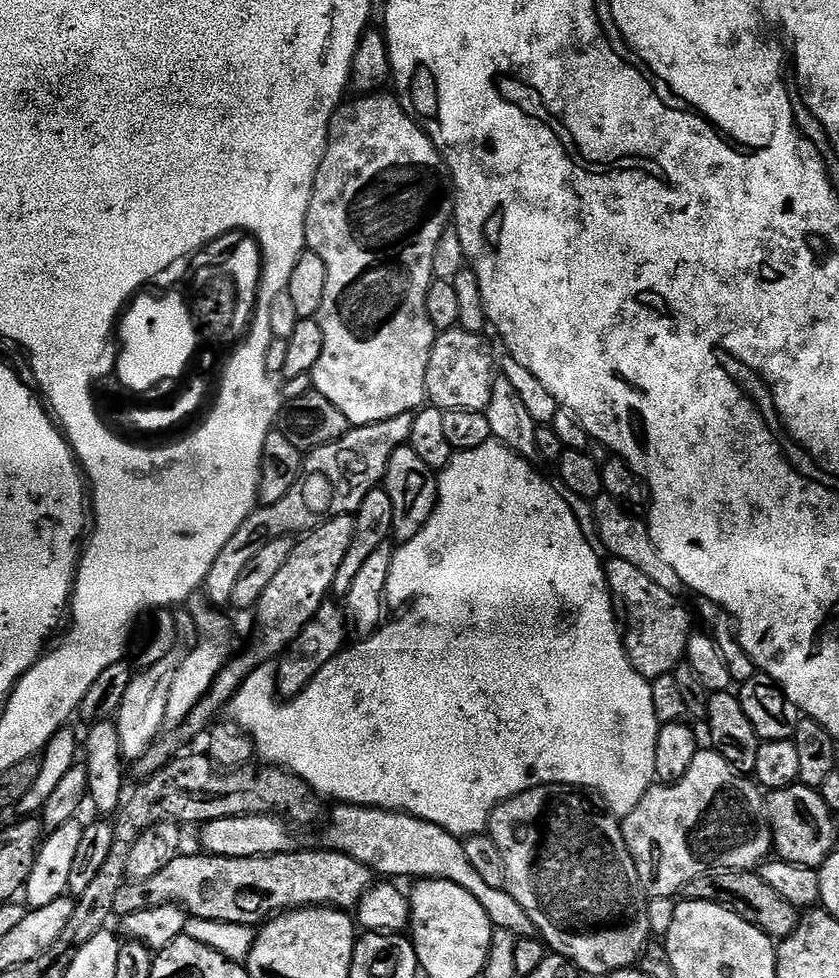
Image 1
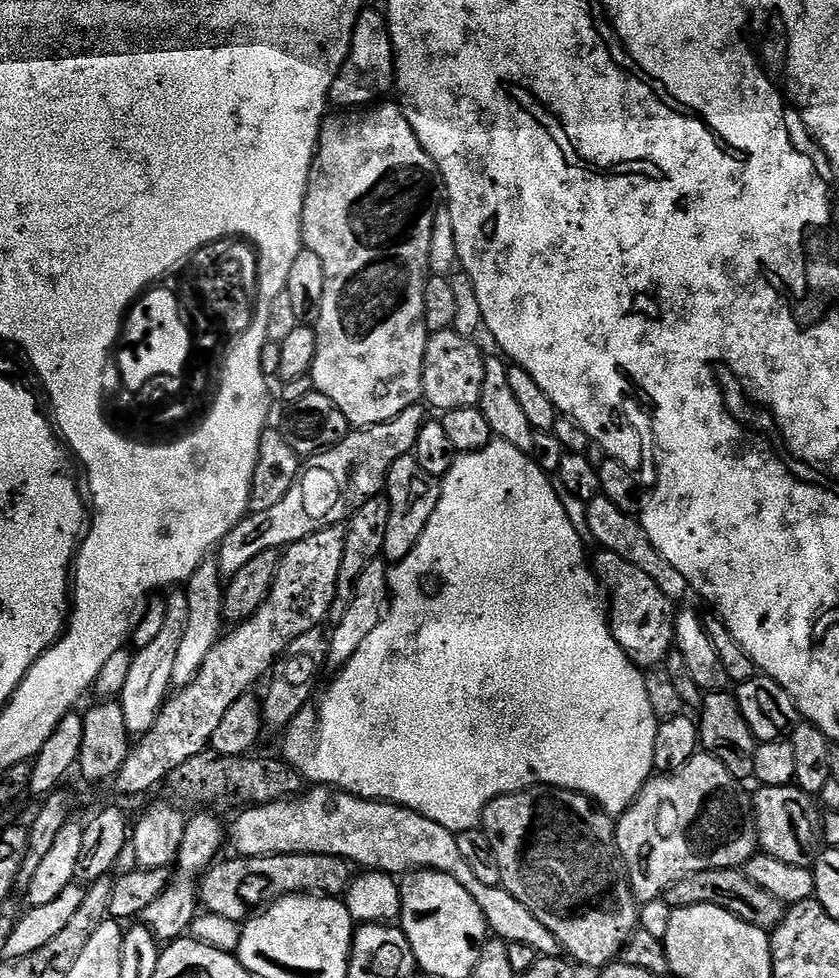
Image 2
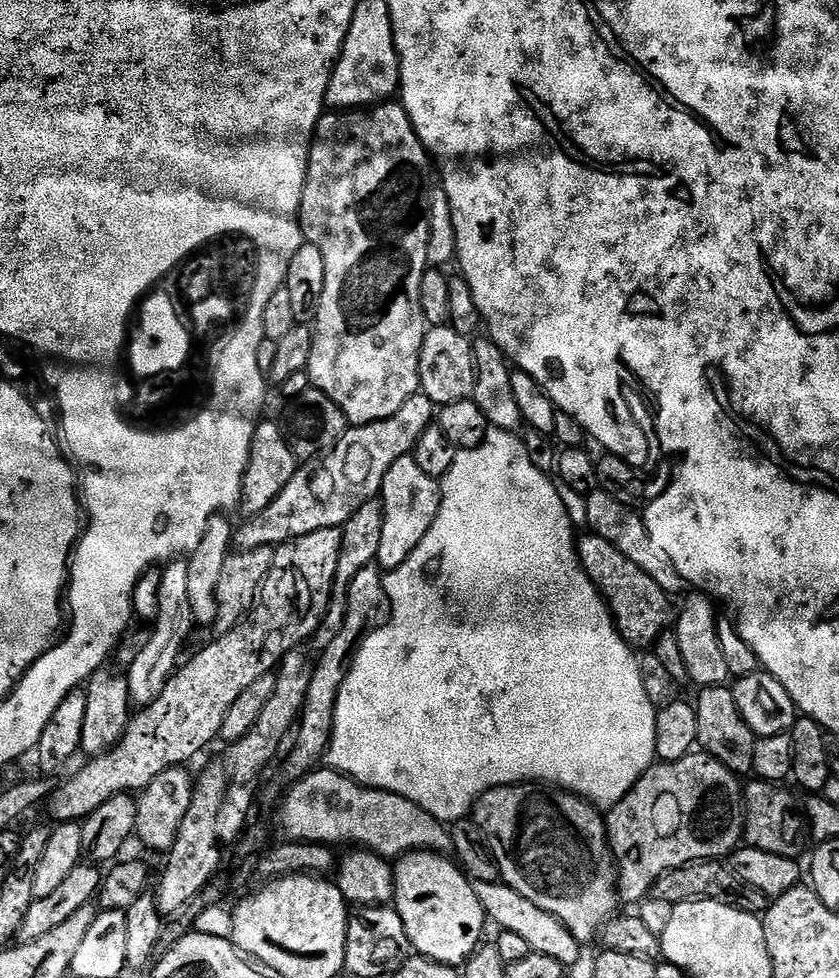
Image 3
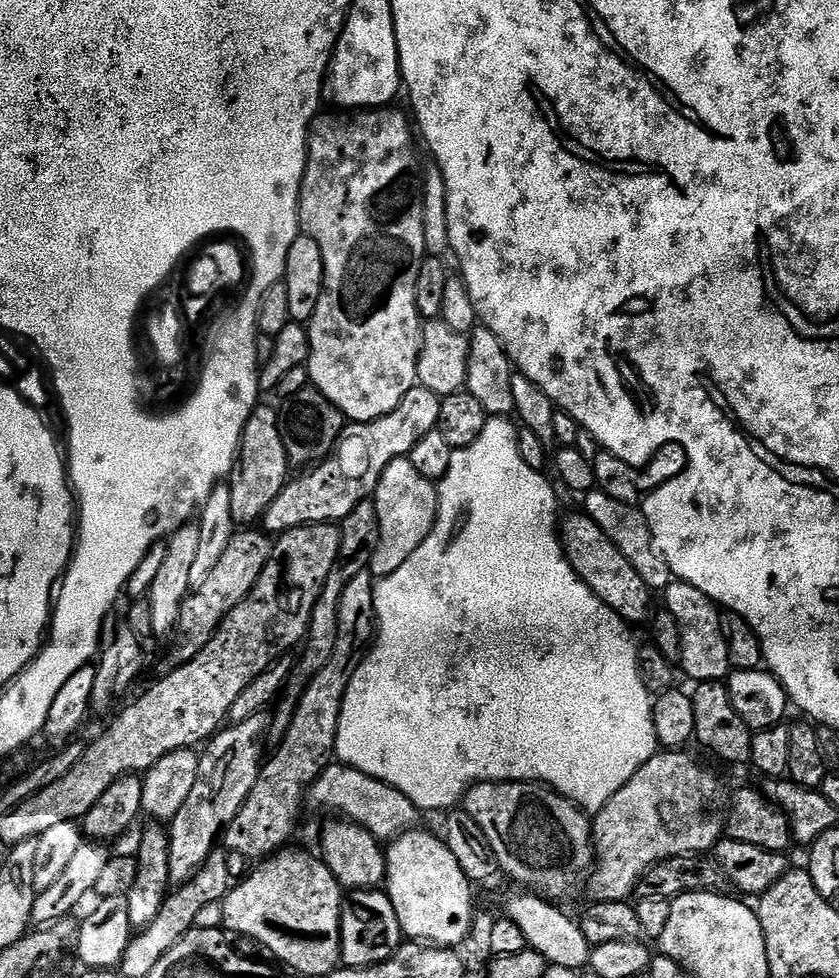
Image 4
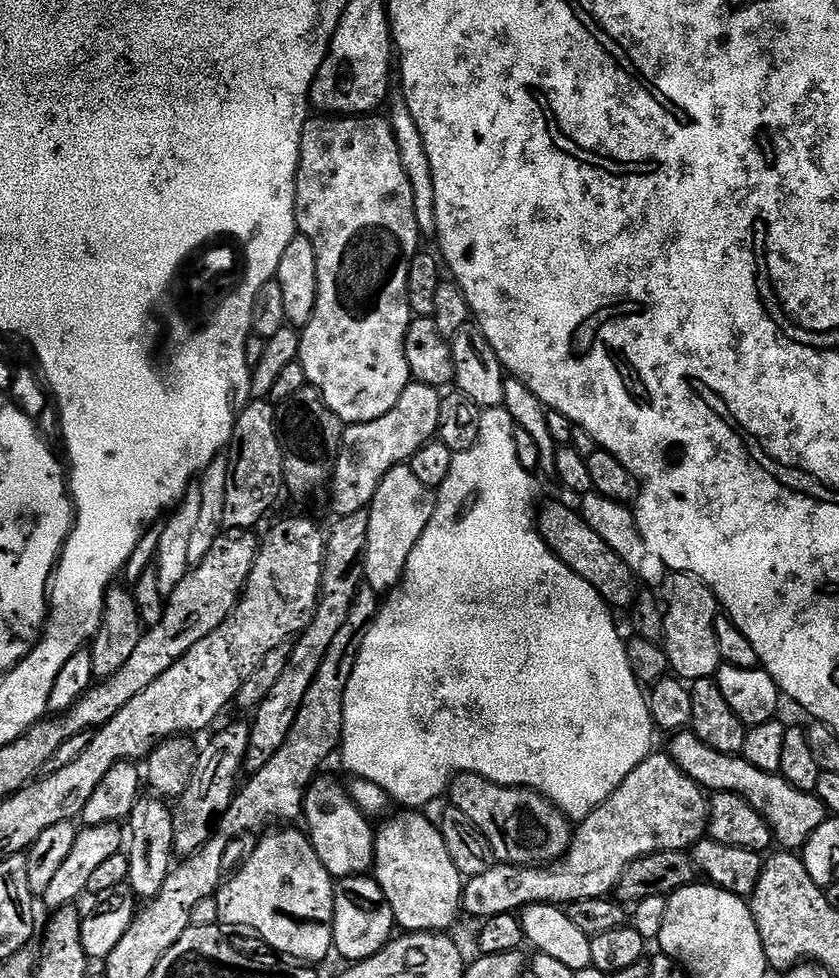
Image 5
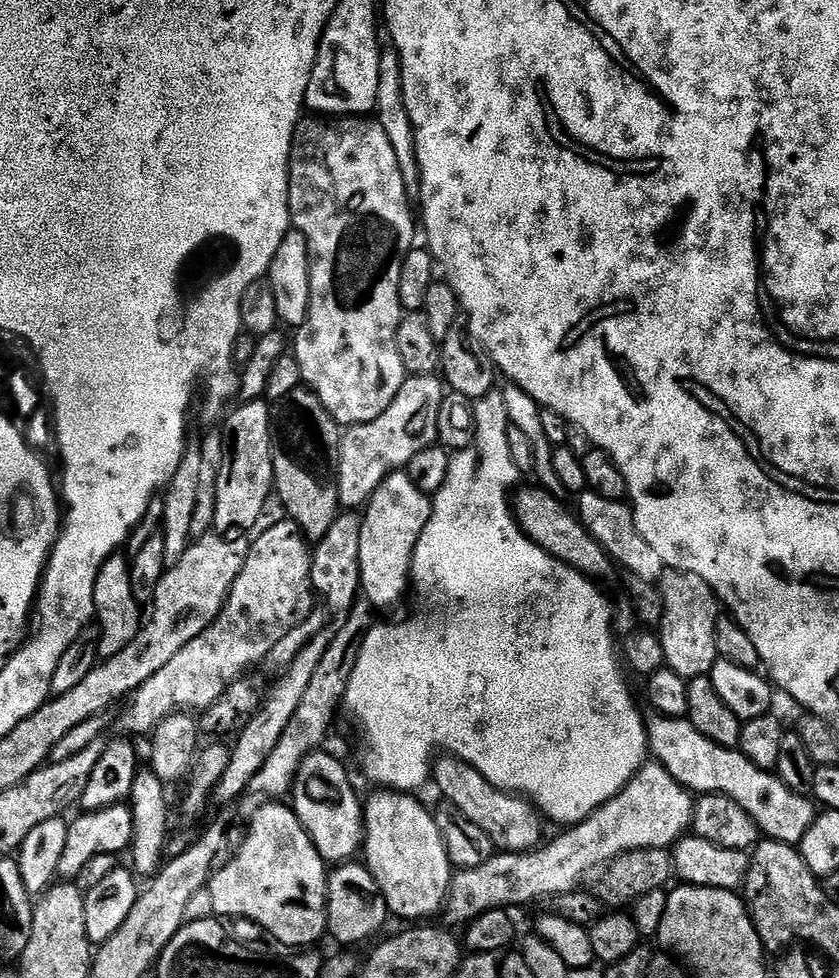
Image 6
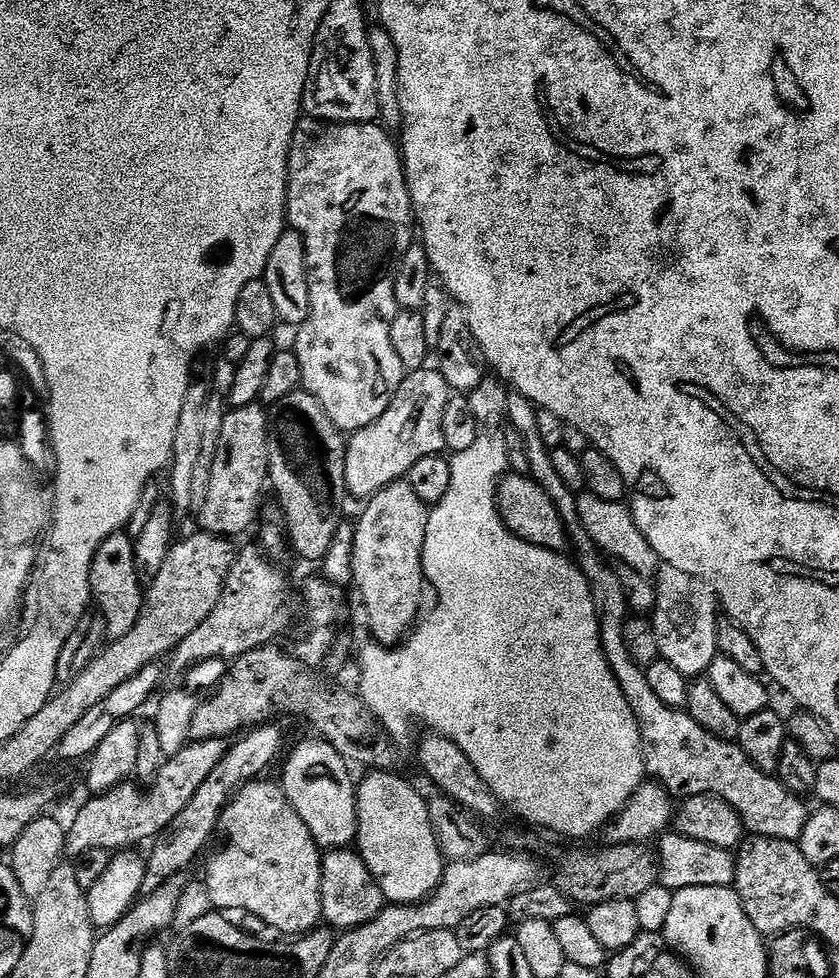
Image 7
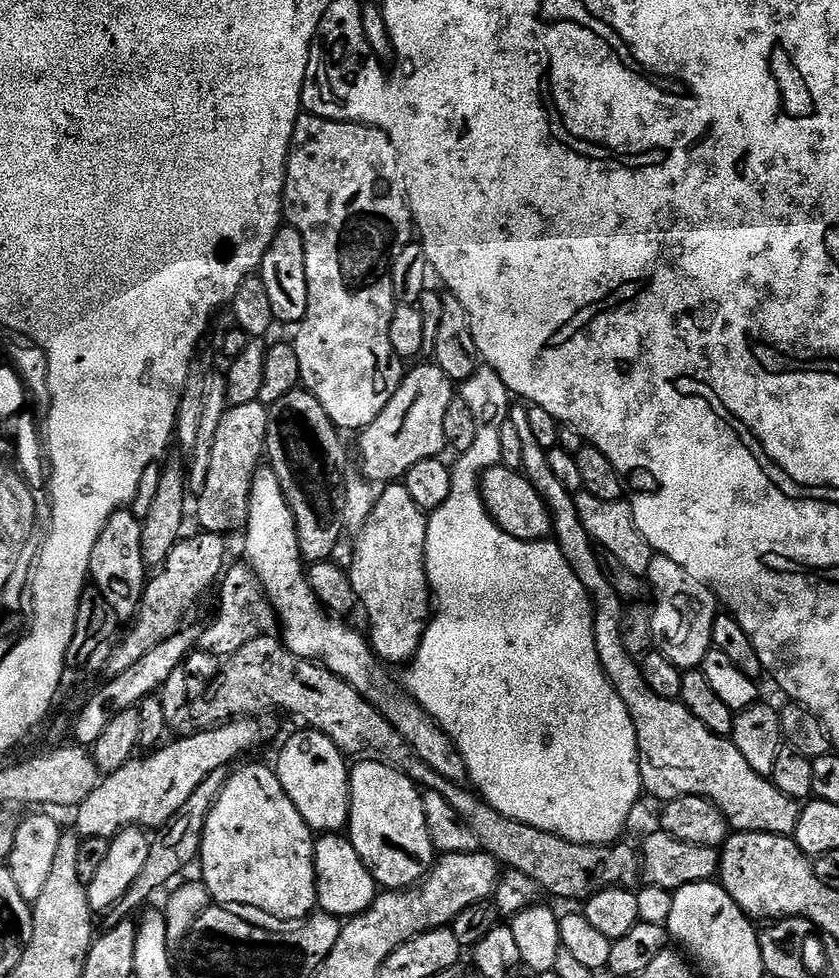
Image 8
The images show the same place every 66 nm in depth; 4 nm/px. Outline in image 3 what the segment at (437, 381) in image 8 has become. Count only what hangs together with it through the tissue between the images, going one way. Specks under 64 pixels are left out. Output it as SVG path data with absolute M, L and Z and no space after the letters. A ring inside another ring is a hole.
M417 394L402 402L400 409L390 418L349 427L328 449L323 459L316 463L301 463L294 478L286 482L282 494L278 494L278 498L274 498L266 510L247 517L244 525L235 529L235 547L240 550L272 548L302 534L314 534L314 530L340 528L352 517L354 510L358 510L366 501L379 497L386 470L390 470L398 458L409 455L416 447L418 438L422 438L422 434L433 424L434 405L430 398Z

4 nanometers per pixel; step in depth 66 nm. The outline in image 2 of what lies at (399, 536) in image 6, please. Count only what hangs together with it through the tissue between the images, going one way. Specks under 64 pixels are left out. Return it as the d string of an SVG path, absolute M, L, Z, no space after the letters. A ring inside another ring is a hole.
M409 454L398 458L390 466L386 481L386 495L390 502L390 526L386 526L386 542L382 553L388 562L405 560L414 550L418 538L422 538L422 530L430 522L430 514L438 506L441 481L437 477L426 474L422 466L418 466L416 457Z

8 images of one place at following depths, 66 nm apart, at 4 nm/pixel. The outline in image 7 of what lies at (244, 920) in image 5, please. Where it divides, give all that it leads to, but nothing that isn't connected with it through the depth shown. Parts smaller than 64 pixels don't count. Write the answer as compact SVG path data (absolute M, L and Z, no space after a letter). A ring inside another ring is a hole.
M268 778L249 780L233 796L220 816L219 831L222 836L224 832L228 841L225 842L221 852L214 853L208 860L206 883L213 909L227 910L229 913L249 912L250 915L265 920L270 927L277 928L280 932L289 932L289 937L292 938L313 931L321 923L322 852L317 848L306 822L298 818L294 806L286 798L279 783L271 784Z

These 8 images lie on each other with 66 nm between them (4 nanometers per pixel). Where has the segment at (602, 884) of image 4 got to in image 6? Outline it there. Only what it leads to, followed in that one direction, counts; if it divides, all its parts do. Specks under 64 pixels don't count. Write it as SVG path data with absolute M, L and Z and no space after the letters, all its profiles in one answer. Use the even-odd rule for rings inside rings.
M645 762L643 766L630 778L630 782L610 802L606 802L600 809L583 820L580 824L573 824L561 834L557 840L549 839L543 846L531 852L500 852L493 854L482 866L459 869L453 875L452 884L448 887L448 899L442 909L452 924L467 926L471 920L478 918L478 914L486 914L486 910L495 908L515 909L515 904L528 904L531 900L543 901L549 896L575 892L580 884L592 871L603 869L618 859L622 854L634 850L647 848L671 849L679 840L689 835L692 827L693 793L684 788L661 764Z

